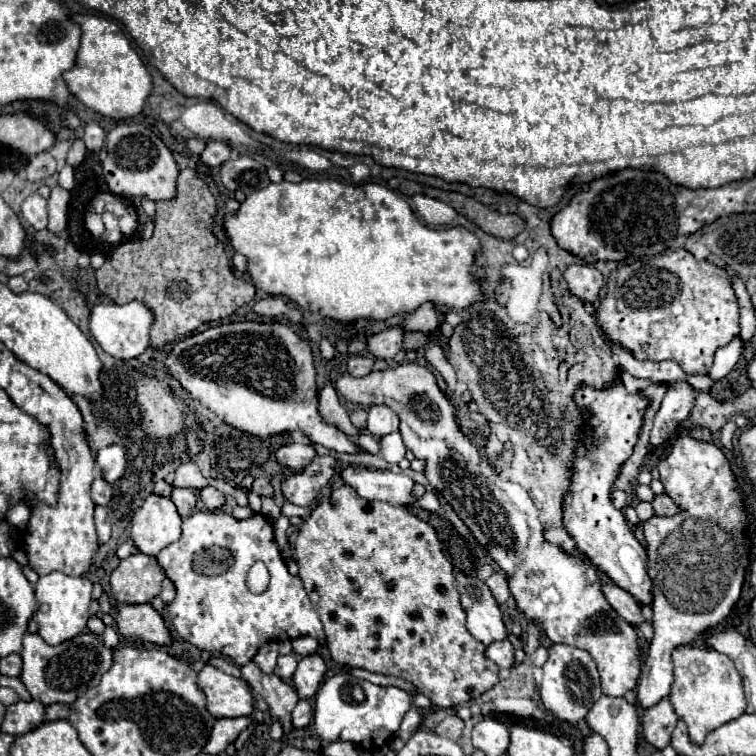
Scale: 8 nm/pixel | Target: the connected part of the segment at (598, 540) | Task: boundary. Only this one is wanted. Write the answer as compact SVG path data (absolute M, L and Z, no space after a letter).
M615 378L607 388L593 390L579 386L573 392L579 408L589 410L589 418L577 434L577 450L573 460L573 476L569 490L563 498L563 526L567 534L577 542L577 550L585 554L599 570L603 570L619 588L633 594L639 604L651 604L651 578L647 574L647 554L639 540L633 536L625 516L611 502L613 484L619 476L623 462L631 456L637 444L639 430L643 426L643 414L649 406L645 394L625 392L621 378Z

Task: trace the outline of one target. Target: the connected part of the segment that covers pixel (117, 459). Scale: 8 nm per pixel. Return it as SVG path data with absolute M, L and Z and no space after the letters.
M107 446L97 452L97 466L101 470L101 476L111 484L125 472L127 458L123 446Z

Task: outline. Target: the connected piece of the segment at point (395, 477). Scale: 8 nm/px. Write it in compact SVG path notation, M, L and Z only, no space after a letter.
M347 466L341 470L341 480L365 500L383 500L393 506L407 506L417 500L411 496L413 480L407 474Z

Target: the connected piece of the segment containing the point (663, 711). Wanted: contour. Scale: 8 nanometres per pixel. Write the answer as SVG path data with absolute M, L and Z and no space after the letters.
M663 698L657 706L645 710L641 718L643 738L657 750L663 750L671 742L673 728L677 724L677 716L669 704L669 698Z

